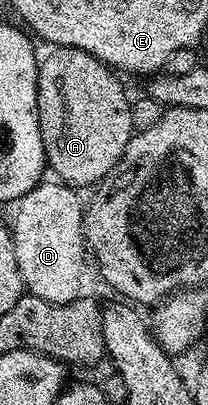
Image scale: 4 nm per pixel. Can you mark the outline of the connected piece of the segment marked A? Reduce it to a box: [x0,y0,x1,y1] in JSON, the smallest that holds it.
[37,47,133,186]

